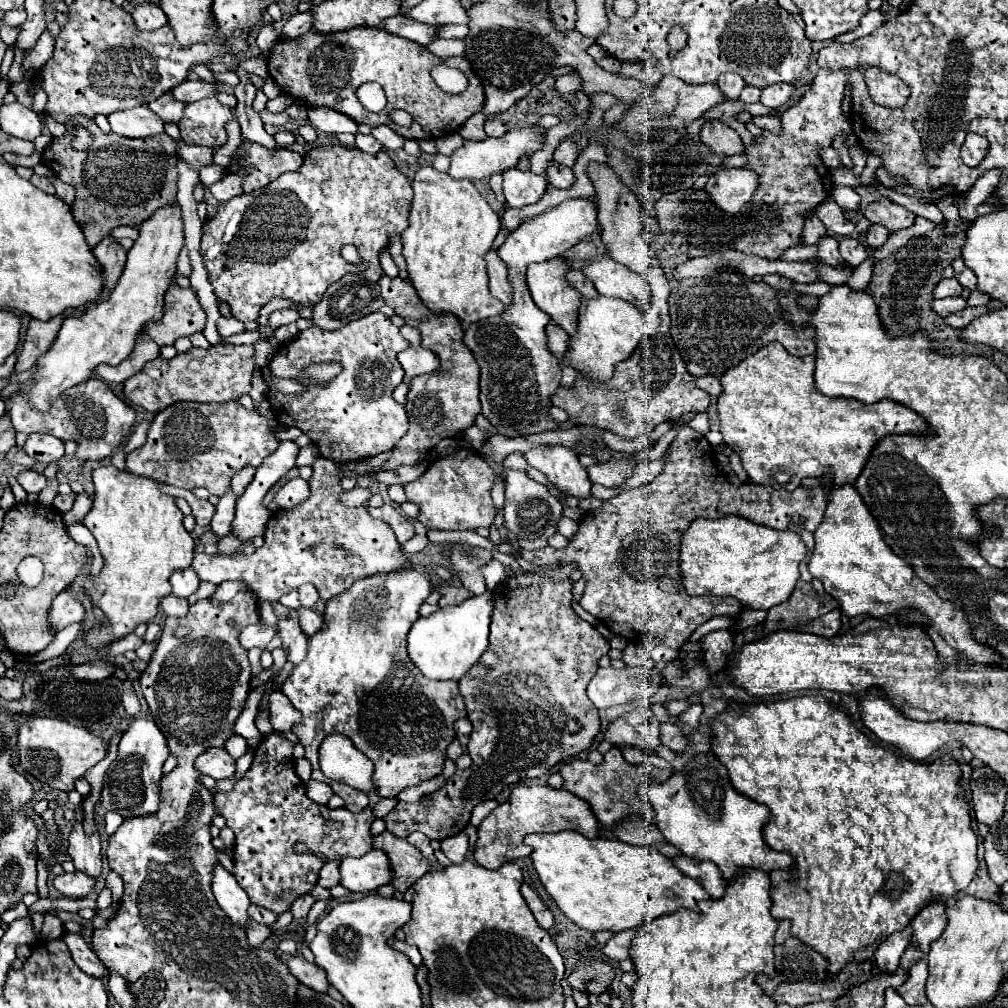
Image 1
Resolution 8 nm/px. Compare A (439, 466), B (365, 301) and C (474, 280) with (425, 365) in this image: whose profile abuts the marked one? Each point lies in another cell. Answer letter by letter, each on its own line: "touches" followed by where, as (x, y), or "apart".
A: apart
B: apart
C: apart

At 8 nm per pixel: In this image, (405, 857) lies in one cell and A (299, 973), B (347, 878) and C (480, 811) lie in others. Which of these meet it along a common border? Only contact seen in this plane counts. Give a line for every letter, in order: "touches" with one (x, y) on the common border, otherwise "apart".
A: apart
B: touches (387, 859)
C: apart

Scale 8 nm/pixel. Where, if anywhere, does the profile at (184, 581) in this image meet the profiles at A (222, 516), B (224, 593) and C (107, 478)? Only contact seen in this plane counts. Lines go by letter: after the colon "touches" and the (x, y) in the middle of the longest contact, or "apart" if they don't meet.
A: apart
B: apart
C: touches (172, 573)

